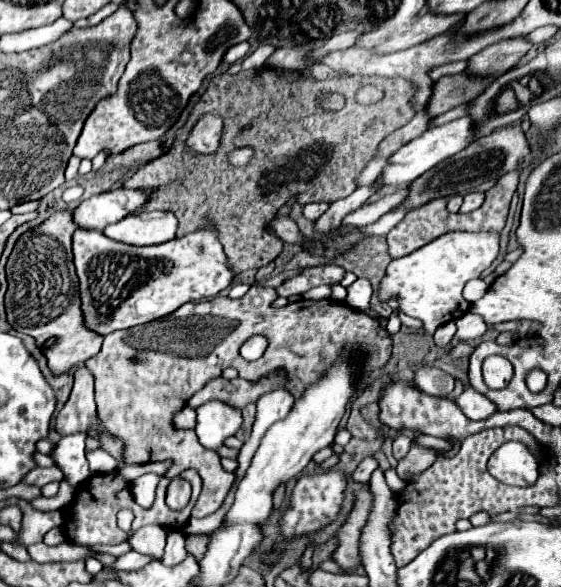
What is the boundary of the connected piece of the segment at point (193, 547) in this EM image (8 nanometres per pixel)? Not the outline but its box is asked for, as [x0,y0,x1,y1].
[187,535,209,561]

